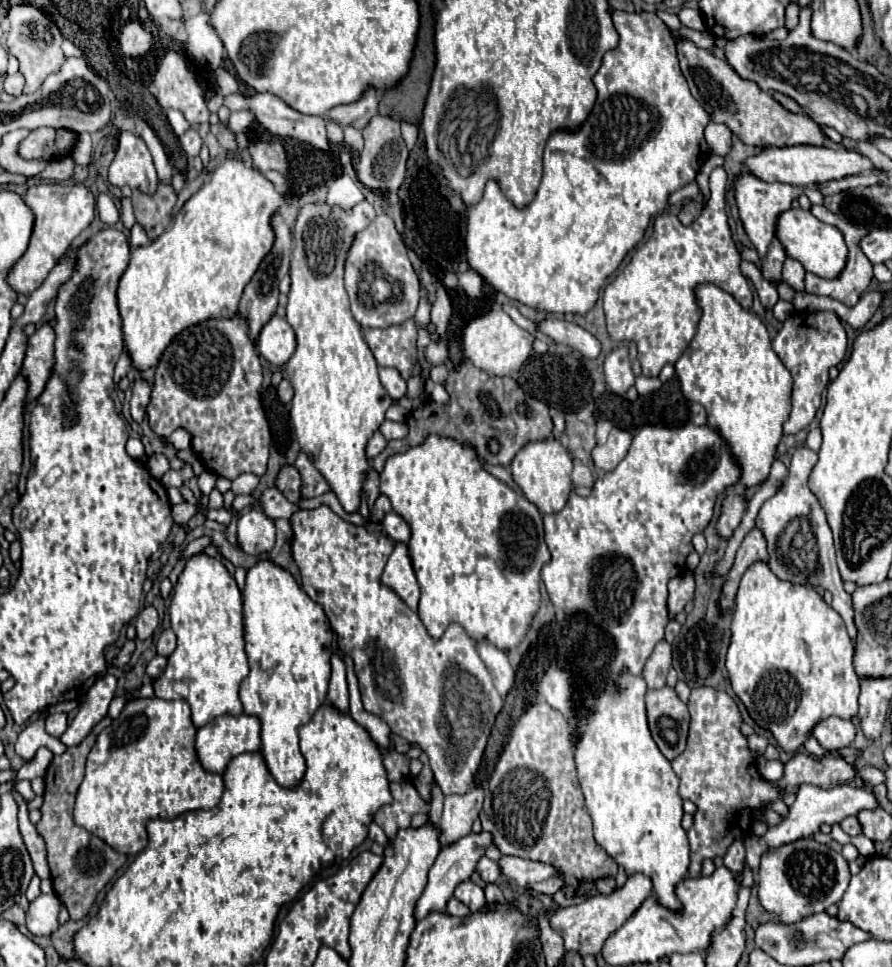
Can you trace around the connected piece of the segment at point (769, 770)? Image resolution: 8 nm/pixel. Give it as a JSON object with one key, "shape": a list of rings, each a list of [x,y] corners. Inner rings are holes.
{"shape":[[[763,756],[756,759],[757,769],[768,780],[778,780],[782,778],[784,772],[784,765],[778,760],[767,760]]]}

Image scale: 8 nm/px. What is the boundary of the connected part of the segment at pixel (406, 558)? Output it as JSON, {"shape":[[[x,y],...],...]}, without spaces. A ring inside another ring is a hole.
{"shape":[[[396,543],[394,553],[388,557],[388,563],[382,573],[382,583],[388,585],[398,597],[414,611],[418,611],[420,587],[414,575],[414,567],[410,563],[410,553],[406,543]]]}

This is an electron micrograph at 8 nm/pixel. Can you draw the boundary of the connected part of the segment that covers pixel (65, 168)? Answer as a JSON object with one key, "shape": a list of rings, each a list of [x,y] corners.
{"shape":[[[66,157],[66,159],[62,159],[62,161],[50,161],[48,167],[46,167],[40,175],[36,175],[36,177],[38,177],[38,179],[50,179],[50,181],[62,183],[62,181],[72,179],[74,167],[76,167],[76,165],[74,165],[74,159],[72,159],[72,157]]]}

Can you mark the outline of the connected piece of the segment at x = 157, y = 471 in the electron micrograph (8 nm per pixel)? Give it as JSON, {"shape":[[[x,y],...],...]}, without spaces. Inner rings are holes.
{"shape":[[[154,453],[146,459],[146,469],[156,477],[156,479],[162,479],[162,475],[170,469],[170,463],[168,459],[162,455],[162,453]]]}

